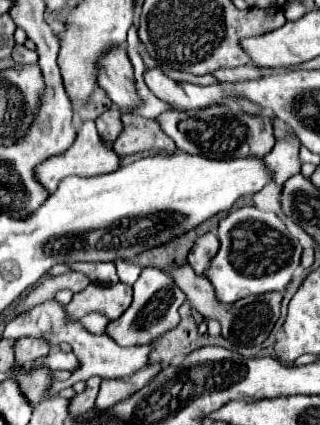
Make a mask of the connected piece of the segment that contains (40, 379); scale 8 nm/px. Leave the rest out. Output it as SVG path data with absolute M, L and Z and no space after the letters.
M34 369L30 373L20 373L18 375L18 385L28 397L32 405L42 403L46 397L46 389L50 387L50 371L48 369Z

